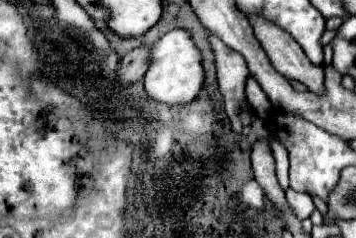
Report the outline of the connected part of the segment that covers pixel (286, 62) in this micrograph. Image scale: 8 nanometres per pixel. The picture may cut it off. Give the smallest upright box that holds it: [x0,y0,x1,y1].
[250,16,326,94]

